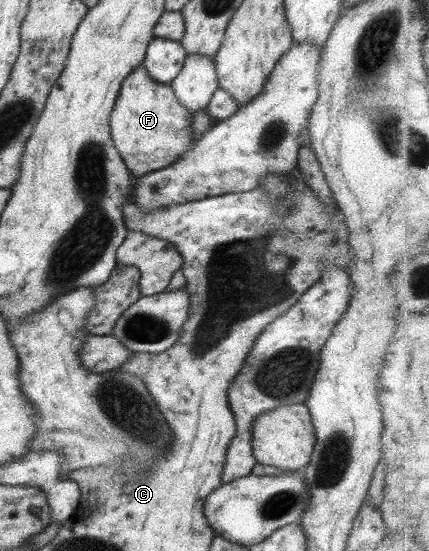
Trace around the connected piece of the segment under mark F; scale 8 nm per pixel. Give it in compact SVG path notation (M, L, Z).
M143 64L136 65L121 82L109 118L110 138L126 168L137 177L178 161L191 145L191 113L174 96L169 84L153 81Z

